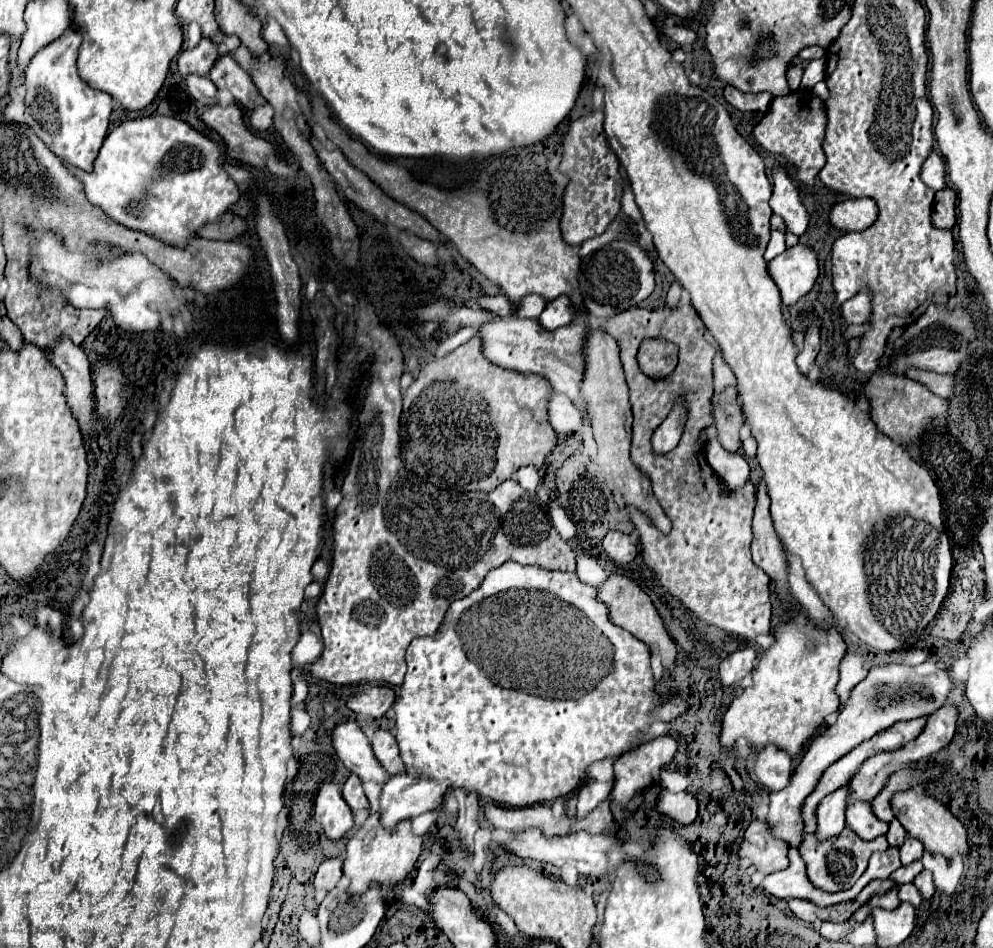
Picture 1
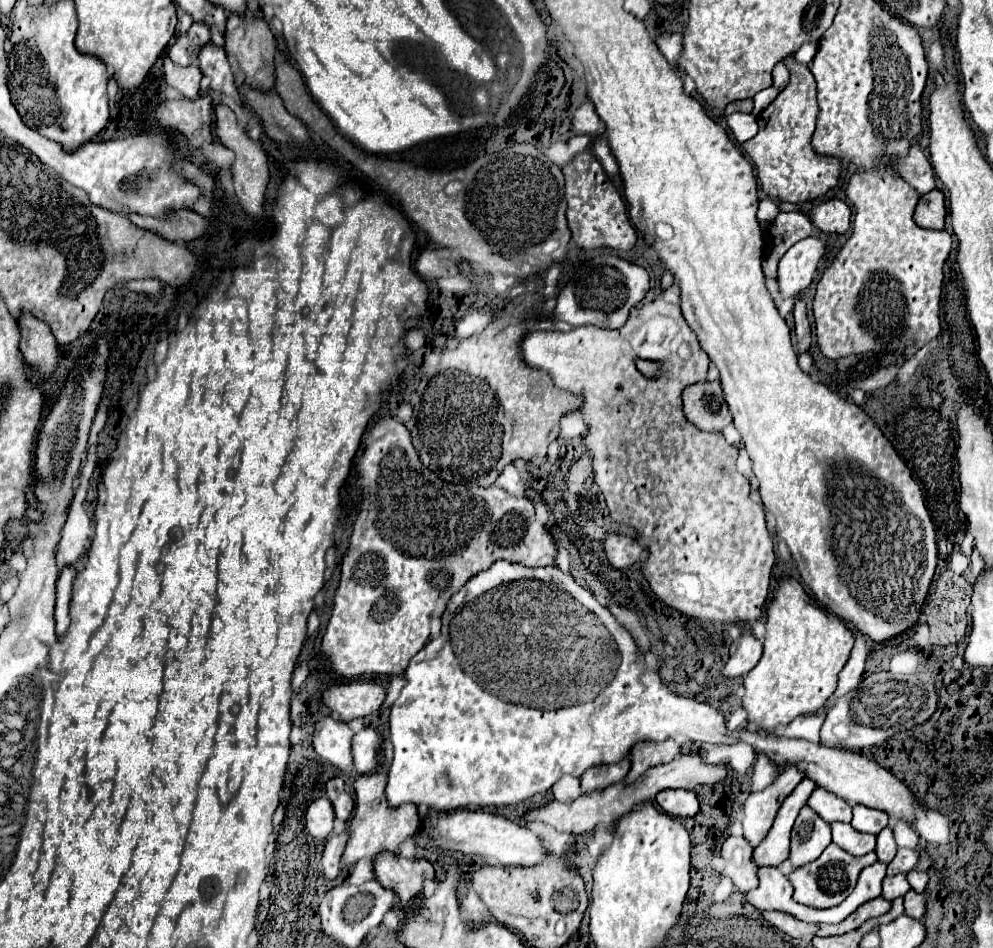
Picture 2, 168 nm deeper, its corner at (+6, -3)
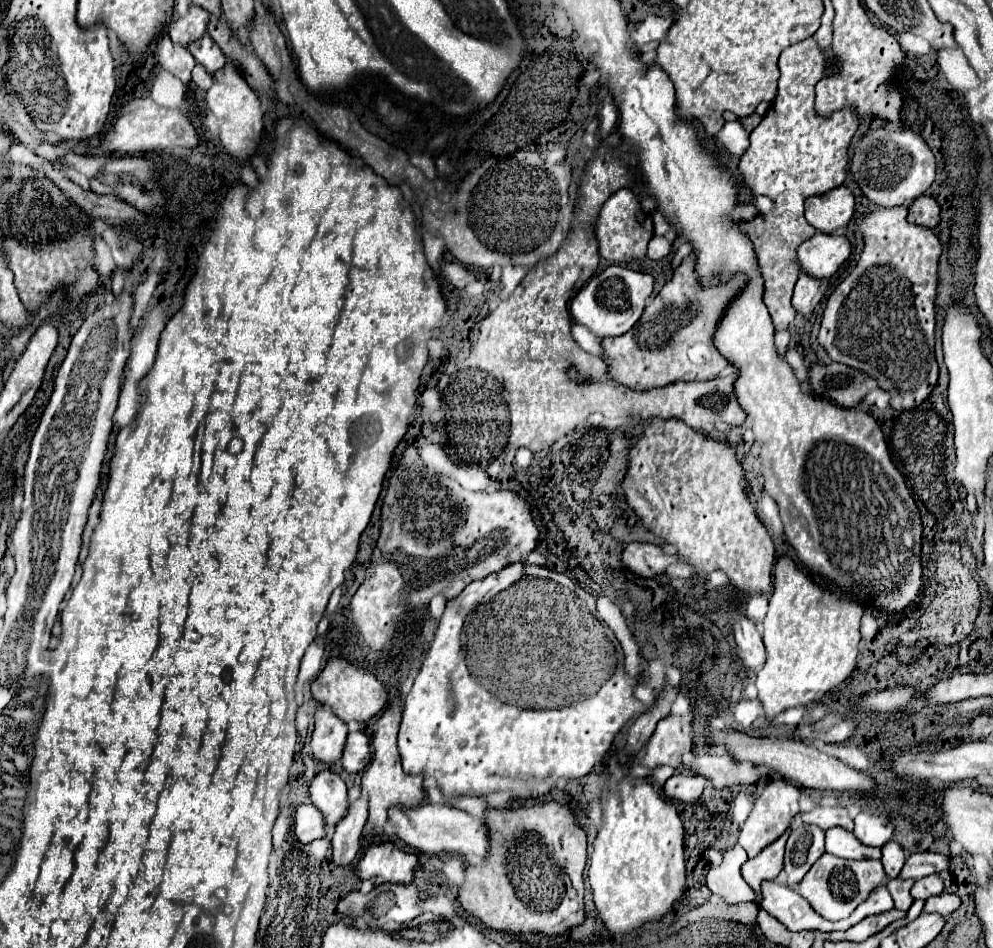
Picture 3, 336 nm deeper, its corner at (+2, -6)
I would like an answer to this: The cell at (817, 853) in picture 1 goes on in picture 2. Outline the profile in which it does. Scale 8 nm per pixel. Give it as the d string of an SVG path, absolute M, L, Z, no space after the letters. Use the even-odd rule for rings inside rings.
M830 844L812 864L808 864L806 868L798 868L794 870L788 878L794 886L794 900L798 900L800 904L806 904L806 906L812 906L812 908L832 908L832 906L838 906L840 902L844 902L854 886L856 886L856 880L858 880L858 874L876 862L876 854L870 852L866 856L850 856L848 852L842 852L842 848L838 848L836 844Z

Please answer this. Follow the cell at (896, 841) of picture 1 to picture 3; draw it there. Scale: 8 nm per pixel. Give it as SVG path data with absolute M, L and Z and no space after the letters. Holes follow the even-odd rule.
M892 839L890 843L886 843L886 845L882 847L882 859L880 859L880 861L882 861L884 871L886 871L888 877L898 877L902 865L904 865L904 861L906 861L906 857L904 857L904 853L902 853L902 847Z

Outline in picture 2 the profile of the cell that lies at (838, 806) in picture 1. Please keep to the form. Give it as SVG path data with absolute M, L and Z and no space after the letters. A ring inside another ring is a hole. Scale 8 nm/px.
M802 808L796 824L792 828L790 838L790 868L796 870L800 866L806 866L814 862L820 852L830 844L830 826L824 820L818 820L810 808Z

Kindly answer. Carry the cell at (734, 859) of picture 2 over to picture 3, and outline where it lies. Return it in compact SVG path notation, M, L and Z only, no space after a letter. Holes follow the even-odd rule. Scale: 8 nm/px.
M736 845L736 847L732 847L724 853L724 861L716 869L710 869L710 873L706 877L706 883L708 883L710 891L722 895L726 899L726 903L734 905L734 903L742 903L742 901L754 901L754 889L740 875L740 867L746 863L746 859L748 859L746 851L740 845Z

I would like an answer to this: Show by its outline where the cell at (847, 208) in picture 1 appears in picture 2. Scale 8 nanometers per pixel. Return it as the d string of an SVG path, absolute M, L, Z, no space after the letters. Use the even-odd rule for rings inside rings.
M838 198L826 202L812 202L810 220L822 232L844 234L850 228L850 208Z

